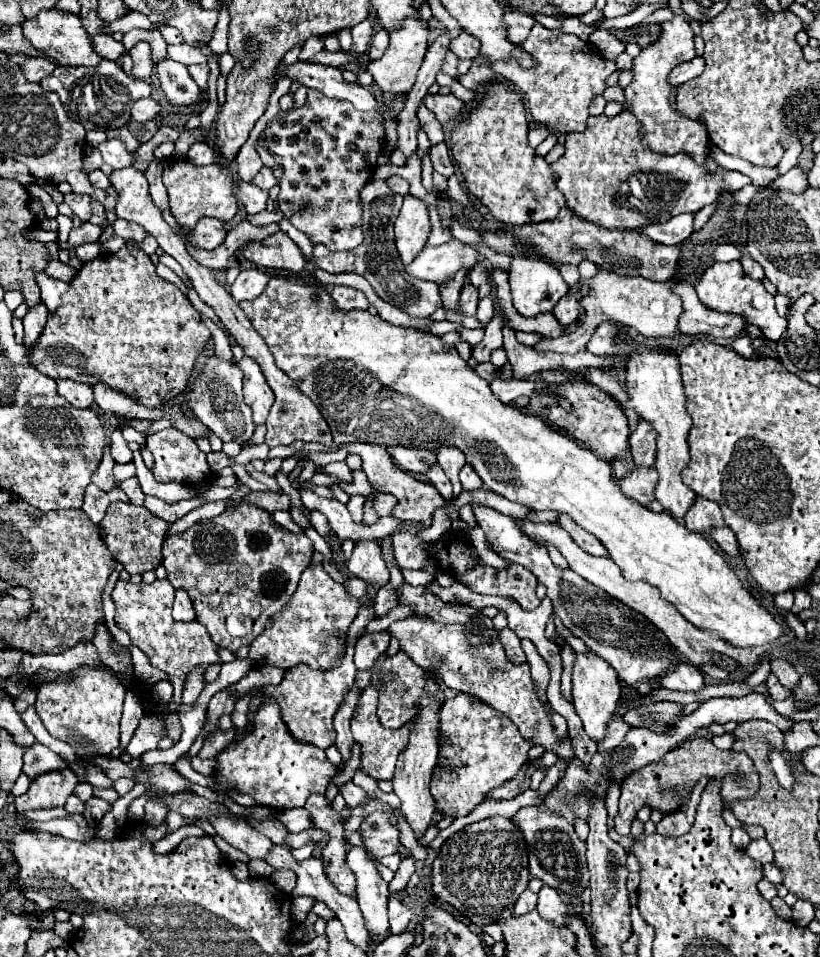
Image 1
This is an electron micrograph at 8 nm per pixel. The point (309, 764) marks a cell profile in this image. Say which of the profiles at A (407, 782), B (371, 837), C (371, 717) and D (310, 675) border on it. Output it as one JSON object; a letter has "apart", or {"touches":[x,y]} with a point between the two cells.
{"A":"apart","B":"apart","C":"apart","D":{"touches":[288,725]}}

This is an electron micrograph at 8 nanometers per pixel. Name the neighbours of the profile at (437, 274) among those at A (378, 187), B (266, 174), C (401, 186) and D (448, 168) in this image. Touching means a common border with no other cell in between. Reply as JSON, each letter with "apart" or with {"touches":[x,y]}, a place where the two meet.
{"A":{"touches":[419,278]},"B":"apart","C":"apart","D":"apart"}

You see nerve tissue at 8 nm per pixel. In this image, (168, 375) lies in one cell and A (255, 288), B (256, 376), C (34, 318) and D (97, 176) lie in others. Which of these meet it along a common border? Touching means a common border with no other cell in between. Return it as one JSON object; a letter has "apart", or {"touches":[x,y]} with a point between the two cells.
{"A":"apart","B":"apart","C":{"touches":[41,332]},"D":"apart"}

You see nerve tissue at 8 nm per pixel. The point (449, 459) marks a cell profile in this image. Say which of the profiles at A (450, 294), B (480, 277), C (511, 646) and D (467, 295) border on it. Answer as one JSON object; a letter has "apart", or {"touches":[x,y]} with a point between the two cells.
{"A":"apart","B":"apart","C":"apart","D":"apart"}

